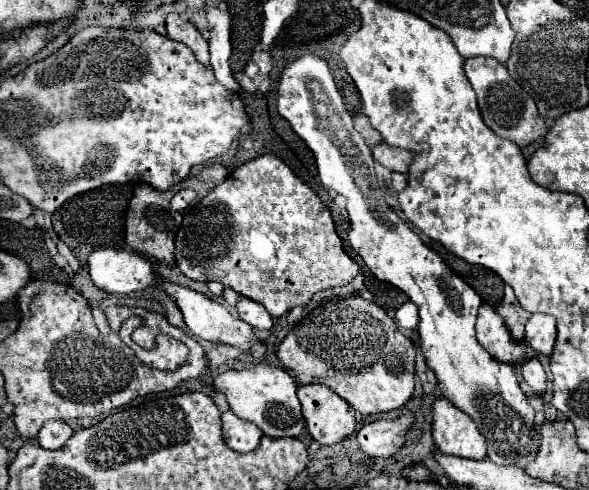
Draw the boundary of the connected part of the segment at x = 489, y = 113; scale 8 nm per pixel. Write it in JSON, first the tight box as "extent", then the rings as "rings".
{"extent":[465,57,549,147],"rings":[[[473,57],[473,59],[465,61],[465,73],[477,93],[481,117],[495,135],[513,141],[517,147],[527,147],[533,141],[537,141],[539,137],[547,135],[549,127],[547,127],[545,119],[539,115],[535,101],[517,85],[517,81],[509,75],[505,65],[489,59],[489,57]]]}

